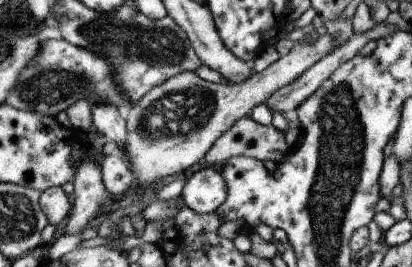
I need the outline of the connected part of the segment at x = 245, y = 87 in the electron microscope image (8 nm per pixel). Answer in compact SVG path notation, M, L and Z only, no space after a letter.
M326 32L315 42L296 42L289 53L280 57L268 70L254 72L248 80L232 86L208 82L196 72L181 72L150 90L132 109L125 112L128 125L127 163L135 174L140 192L145 191L146 186L156 184L160 178L186 172L198 160L205 158L222 134L232 130L240 118L250 116L258 104L266 102L272 94L296 82L306 70L335 48L334 36Z

